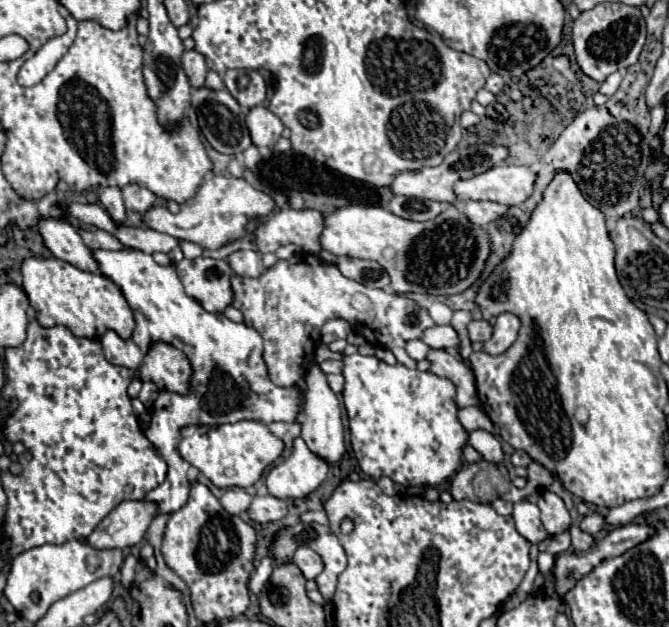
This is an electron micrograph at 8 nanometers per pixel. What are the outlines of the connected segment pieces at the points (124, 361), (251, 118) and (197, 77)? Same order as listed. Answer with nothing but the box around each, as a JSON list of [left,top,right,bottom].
[[99,331,143,371],[247,105,283,147],[181,49,207,87]]

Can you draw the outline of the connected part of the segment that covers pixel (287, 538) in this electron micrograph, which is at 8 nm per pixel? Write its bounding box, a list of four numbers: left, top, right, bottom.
[279,523,347,601]

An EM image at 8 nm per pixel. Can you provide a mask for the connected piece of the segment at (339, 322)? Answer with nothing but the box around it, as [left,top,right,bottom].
[321,319,351,343]

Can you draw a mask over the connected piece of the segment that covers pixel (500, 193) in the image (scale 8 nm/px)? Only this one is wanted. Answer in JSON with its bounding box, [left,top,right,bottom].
[455,165,537,205]

